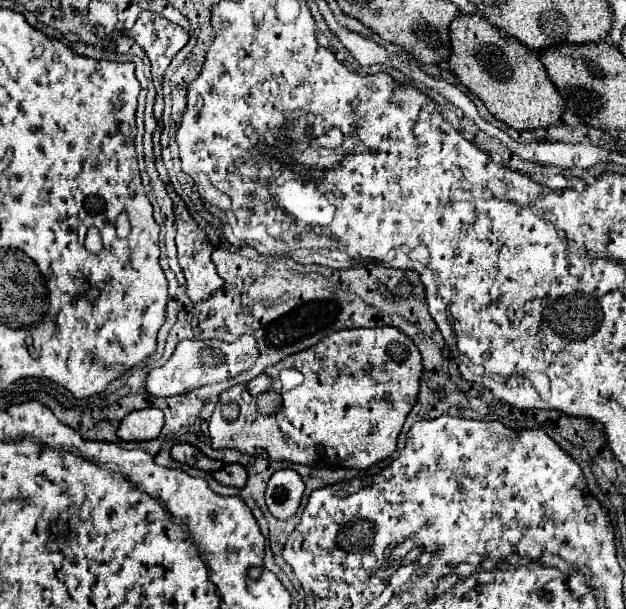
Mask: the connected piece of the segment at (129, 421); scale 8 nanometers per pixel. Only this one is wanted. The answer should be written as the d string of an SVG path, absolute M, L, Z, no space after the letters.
M159 409L131 411L119 425L117 437L123 441L151 441L163 427L163 413Z

